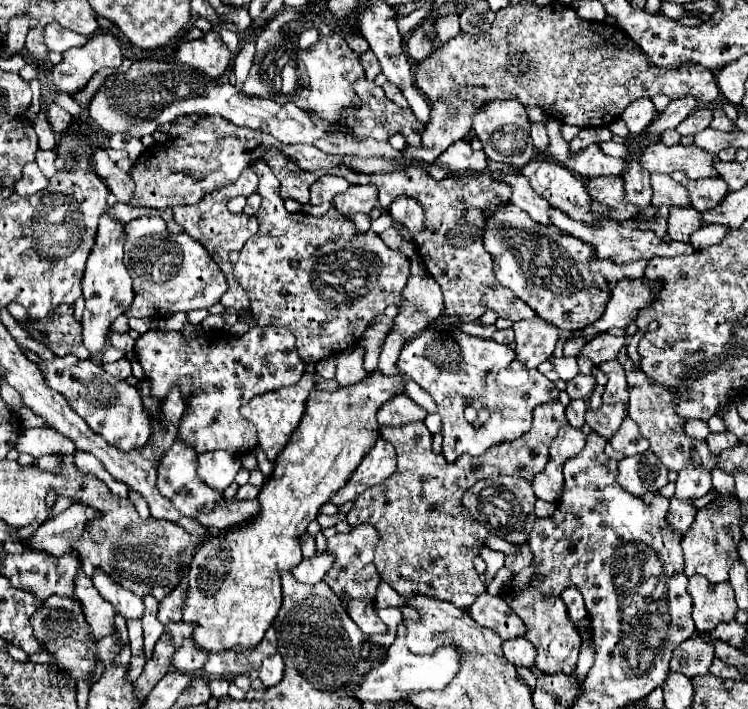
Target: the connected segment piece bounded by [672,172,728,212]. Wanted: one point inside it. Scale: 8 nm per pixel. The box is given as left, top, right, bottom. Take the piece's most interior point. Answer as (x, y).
(704, 194)

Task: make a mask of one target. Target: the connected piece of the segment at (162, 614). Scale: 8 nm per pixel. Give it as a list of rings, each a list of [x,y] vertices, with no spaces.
[[[182,570],[182,582],[178,588],[174,588],[158,606],[158,620],[160,624],[168,624],[168,622],[180,622],[182,620],[182,600],[186,594],[186,570]]]

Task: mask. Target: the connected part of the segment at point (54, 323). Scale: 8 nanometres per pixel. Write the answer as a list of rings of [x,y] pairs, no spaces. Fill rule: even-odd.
[[[70,304],[58,306],[46,324],[40,324],[38,320],[30,318],[26,322],[18,322],[24,330],[40,330],[46,334],[44,346],[50,348],[56,356],[74,354],[80,360],[88,358],[86,348],[82,348],[82,328],[80,322],[74,318],[74,308]]]

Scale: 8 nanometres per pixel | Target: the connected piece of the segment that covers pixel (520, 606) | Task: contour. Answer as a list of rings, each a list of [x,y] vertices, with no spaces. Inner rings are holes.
[[[532,580],[524,586],[524,588],[512,588],[512,586],[504,586],[502,600],[506,600],[506,604],[520,616],[520,620],[526,626],[526,634],[524,638],[528,642],[534,644],[536,648],[536,668],[542,674],[574,674],[576,670],[576,662],[578,662],[578,652],[580,652],[580,644],[582,638],[576,630],[576,626],[572,624],[572,620],[568,618],[566,612],[566,604],[562,602],[560,596],[546,596],[542,592],[538,592],[532,586]]]

